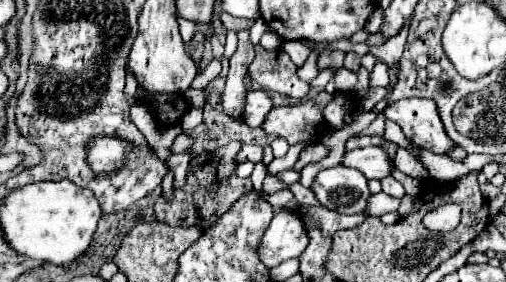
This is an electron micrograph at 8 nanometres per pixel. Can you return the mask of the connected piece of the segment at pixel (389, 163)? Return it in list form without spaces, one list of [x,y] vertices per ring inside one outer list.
[[[367,146],[367,148],[357,148],[351,152],[345,152],[345,158],[341,164],[363,172],[369,180],[371,178],[381,180],[381,178],[389,176],[391,170],[395,168],[395,162],[381,146]]]

